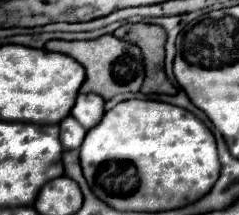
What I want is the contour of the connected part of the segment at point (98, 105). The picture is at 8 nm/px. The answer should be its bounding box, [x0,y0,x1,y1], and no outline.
[71,94,105,130]

